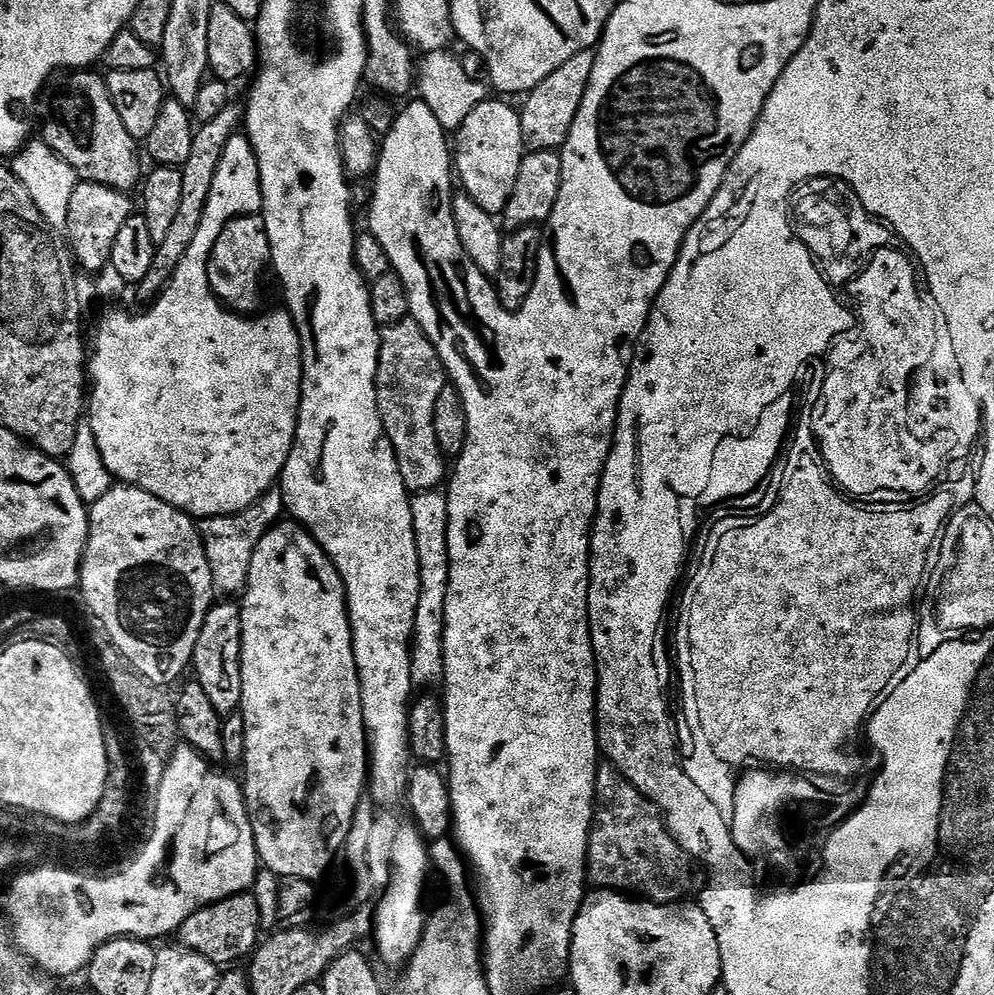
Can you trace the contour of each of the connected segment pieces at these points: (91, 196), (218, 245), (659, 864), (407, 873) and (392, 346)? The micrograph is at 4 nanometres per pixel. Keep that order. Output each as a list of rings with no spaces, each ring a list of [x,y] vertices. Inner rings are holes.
[[[87,182],[77,183],[74,198],[70,198],[66,243],[75,263],[85,273],[95,274],[111,265],[114,238],[118,238],[118,230],[122,230],[126,218],[134,215],[132,198],[129,193],[119,192],[110,186]]]
[[[248,213],[231,219],[223,227],[217,242],[212,247],[207,264],[207,280],[212,293],[226,308],[239,315],[255,313],[260,298],[258,290],[262,284],[261,276],[271,261],[269,235],[263,215]]]
[[[607,762],[601,763],[596,770],[596,807],[592,810],[592,829],[588,831],[587,879],[591,881],[591,883],[593,880],[593,882],[596,883],[593,885],[600,890],[623,892],[632,898],[650,900],[653,904],[678,904],[687,901],[689,897],[691,897],[688,895],[690,895],[692,891],[695,893],[697,889],[701,887],[702,876],[700,880],[699,874],[696,873],[696,868],[698,869],[697,861],[693,860],[686,849],[670,834],[668,824],[664,821],[664,815],[656,809],[654,801],[646,799],[640,792],[639,787],[633,784],[631,779],[625,776],[621,769],[613,768],[612,765]]]
[[[397,827],[392,846],[392,881],[388,889],[379,897],[374,916],[374,936],[376,932],[376,952],[384,964],[397,970],[403,969],[416,952],[416,946],[424,932],[426,911],[424,912],[424,883],[430,873],[430,848],[415,827]]]
[[[409,318],[380,328],[378,410],[386,438],[390,438],[398,458],[402,482],[412,494],[439,489],[446,480],[446,458],[440,452],[438,438],[434,438],[434,405],[444,387],[444,363],[416,320]]]

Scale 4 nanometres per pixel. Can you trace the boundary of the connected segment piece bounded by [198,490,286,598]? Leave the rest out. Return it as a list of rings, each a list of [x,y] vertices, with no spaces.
[[[273,490],[238,514],[199,521],[200,537],[206,550],[206,558],[210,562],[212,587],[217,593],[224,592],[220,594],[228,598],[243,593],[248,586],[250,562],[254,562],[254,550],[258,550],[258,542],[262,542],[264,535],[281,523],[285,512],[284,495],[279,490]]]

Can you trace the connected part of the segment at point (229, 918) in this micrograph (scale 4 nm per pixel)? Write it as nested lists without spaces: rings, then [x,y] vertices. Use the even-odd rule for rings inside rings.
[[[251,891],[239,892],[236,896],[199,908],[194,914],[190,914],[190,918],[186,918],[186,922],[182,922],[178,933],[179,943],[218,966],[228,966],[224,964],[238,959],[239,956],[251,957],[262,936],[260,904],[252,895]]]

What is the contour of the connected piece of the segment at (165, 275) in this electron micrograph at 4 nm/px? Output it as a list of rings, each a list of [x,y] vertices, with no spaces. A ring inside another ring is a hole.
[[[230,102],[220,114],[199,125],[194,142],[190,145],[190,154],[179,168],[182,174],[182,199],[178,205],[178,215],[174,217],[165,240],[156,246],[150,274],[135,285],[134,292],[138,299],[147,302],[158,299],[172,281],[172,275],[178,270],[182,258],[186,258],[186,250],[190,250],[190,242],[194,242],[198,234],[198,226],[202,226],[202,214],[206,210],[206,202],[210,202],[210,190],[214,187],[214,174],[218,174],[218,162],[222,162],[222,150],[226,150],[226,142],[230,142],[232,135],[241,127],[244,114],[245,109],[241,105],[239,108],[236,102]]]

